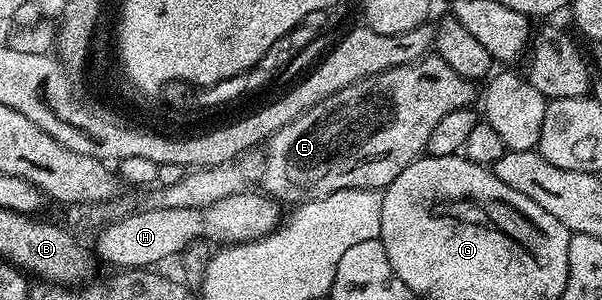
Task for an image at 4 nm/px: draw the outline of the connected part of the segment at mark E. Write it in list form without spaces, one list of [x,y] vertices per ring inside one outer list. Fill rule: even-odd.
[[[428,55],[415,64],[399,65],[350,83],[350,87],[342,87],[342,91],[322,99],[322,103],[268,138],[268,150],[262,153],[264,169],[259,173],[259,188],[284,203],[317,201],[339,189],[383,191],[427,150],[430,131],[450,111],[469,108],[475,97],[477,100],[478,89],[472,85],[475,84],[469,78],[454,71],[438,55]]]

